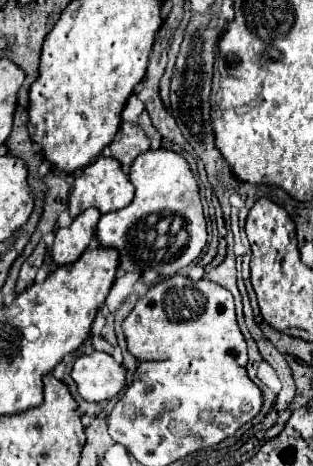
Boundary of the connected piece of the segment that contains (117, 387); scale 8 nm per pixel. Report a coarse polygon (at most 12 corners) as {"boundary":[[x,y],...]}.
{"boundary":[[102,351],[80,355],[70,375],[82,399],[116,397],[126,367]]}

